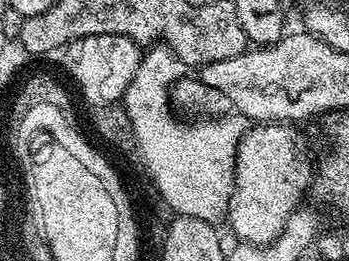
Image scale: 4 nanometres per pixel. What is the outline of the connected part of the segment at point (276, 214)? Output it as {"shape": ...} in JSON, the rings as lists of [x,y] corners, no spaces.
{"shape":[[[267,123],[254,125],[238,143],[238,156],[234,158],[234,194],[230,197],[228,220],[230,227],[239,235],[242,243],[265,245],[273,241],[286,227],[292,213],[303,206],[302,198],[312,187],[312,163],[306,160],[298,144],[298,131],[294,125]]]}

